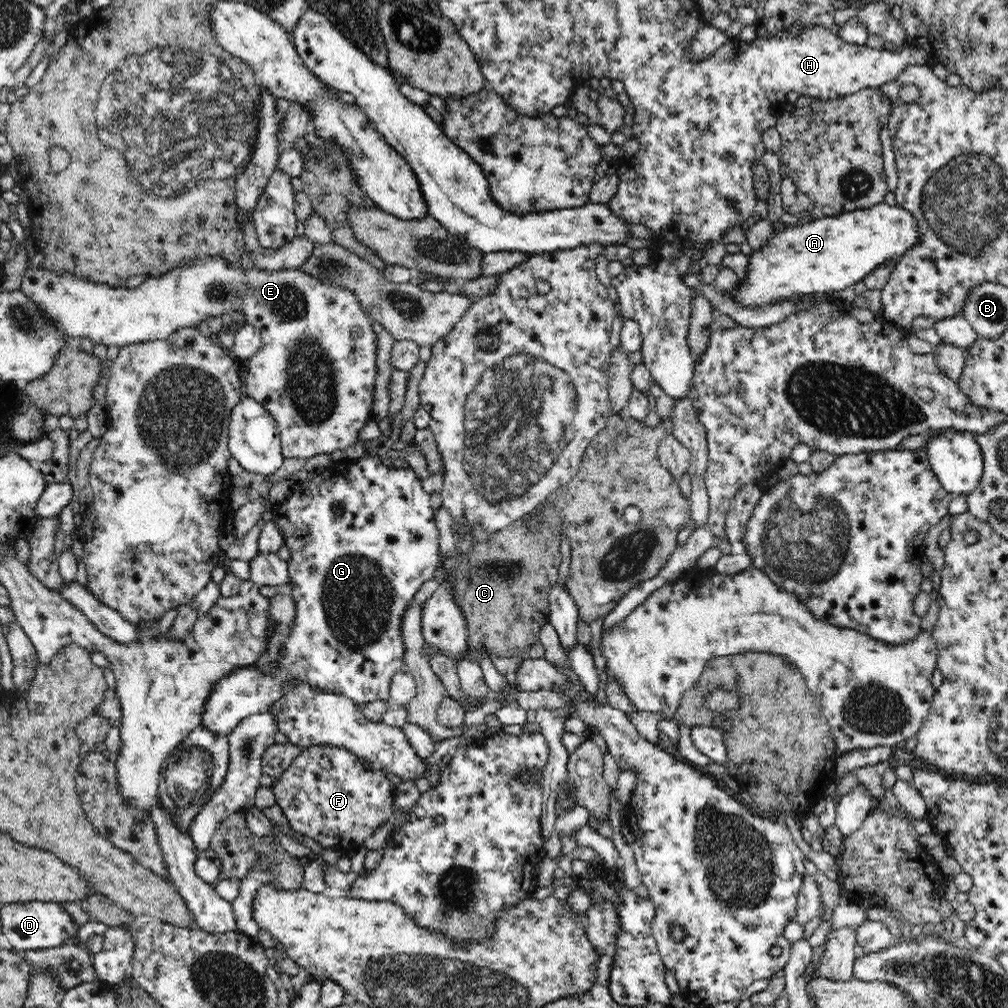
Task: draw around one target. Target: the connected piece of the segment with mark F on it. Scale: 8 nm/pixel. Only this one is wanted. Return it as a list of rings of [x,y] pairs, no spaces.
[[[316,745],[304,747],[290,766],[282,774],[273,778],[271,791],[275,794],[275,804],[282,808],[296,842],[298,842],[296,838],[302,836],[304,840],[318,842],[322,848],[330,848],[350,856],[366,838],[374,834],[378,826],[386,823],[395,809],[395,787],[386,777],[384,769],[372,763],[370,769],[369,763],[344,749]]]

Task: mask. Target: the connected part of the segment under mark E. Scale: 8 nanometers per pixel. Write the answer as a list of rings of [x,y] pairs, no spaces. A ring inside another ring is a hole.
[[[32,244],[25,245],[28,262],[24,277],[21,282],[20,290],[24,294],[31,295],[36,303],[43,309],[43,314],[51,319],[51,322],[58,324],[63,329],[63,334],[67,334],[67,338],[90,338],[93,344],[105,344],[106,346],[123,347],[130,344],[143,343],[146,341],[155,341],[156,339],[165,339],[168,335],[178,332],[180,329],[188,327],[198,328],[198,324],[202,320],[208,320],[208,316],[222,316],[224,312],[232,312],[232,310],[242,310],[248,325],[252,325],[258,333],[260,333],[262,346],[260,350],[251,356],[245,362],[246,370],[242,372],[244,384],[244,396],[253,398],[259,402],[266,410],[275,418],[277,422],[277,430],[281,438],[281,453],[284,458],[312,458],[317,454],[331,454],[334,450],[342,450],[348,448],[358,441],[358,434],[363,426],[366,426],[370,420],[370,410],[372,410],[374,394],[374,378],[377,375],[376,367],[376,343],[377,338],[372,330],[372,324],[368,320],[368,316],[364,314],[364,309],[356,300],[356,297],[349,290],[342,290],[337,286],[332,286],[327,280],[322,282],[313,276],[308,276],[305,272],[297,268],[288,268],[288,270],[262,270],[254,266],[250,272],[242,272],[240,268],[230,268],[232,262],[228,262],[226,258],[219,256],[206,256],[206,258],[192,258],[185,266],[173,267],[168,270],[168,274],[160,276],[160,278],[150,278],[139,286],[128,289],[126,286],[120,288],[112,288],[111,286],[88,281],[72,275],[70,273],[54,273],[38,265],[32,265],[31,259],[35,254],[35,248]]]

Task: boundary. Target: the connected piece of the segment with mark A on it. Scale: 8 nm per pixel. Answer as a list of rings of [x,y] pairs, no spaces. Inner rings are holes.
[[[766,149],[761,161],[770,174],[768,192],[768,219],[774,226],[774,234],[759,249],[753,249],[748,257],[747,277],[729,295],[734,302],[746,308],[764,308],[780,300],[790,300],[796,294],[824,294],[844,290],[879,268],[896,264],[908,249],[918,245],[920,230],[915,215],[897,204],[880,203],[867,209],[853,210],[831,217],[820,215],[818,219],[797,225],[779,223],[783,211],[781,197],[779,155]]]

